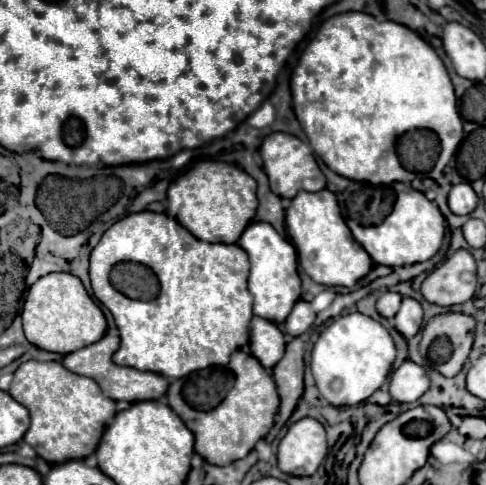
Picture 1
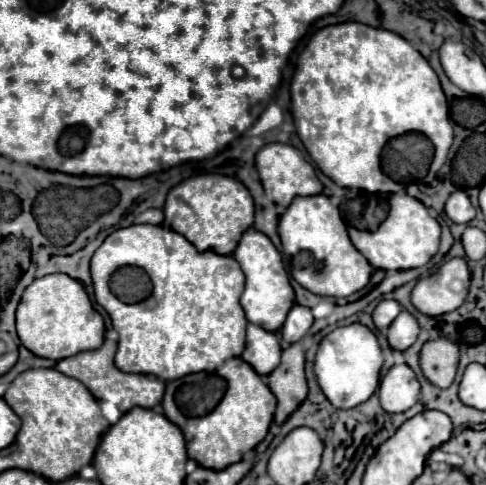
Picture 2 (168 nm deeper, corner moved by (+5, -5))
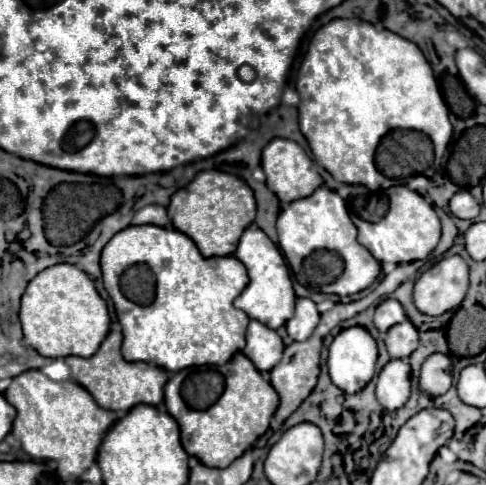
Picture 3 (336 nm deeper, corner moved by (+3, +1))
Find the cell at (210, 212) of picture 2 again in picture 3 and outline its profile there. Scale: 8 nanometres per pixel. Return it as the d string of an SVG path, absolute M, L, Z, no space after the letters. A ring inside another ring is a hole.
M201 171L187 187L171 197L167 211L173 227L191 237L203 257L223 257L235 253L241 233L253 223L255 197L251 187L231 173Z

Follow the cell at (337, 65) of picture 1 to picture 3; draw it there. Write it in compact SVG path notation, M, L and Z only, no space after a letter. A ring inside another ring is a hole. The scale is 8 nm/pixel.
M333 19L331 23L323 25L313 35L297 77L297 93L301 97L297 107L299 127L309 141L317 165L327 169L333 175L333 179L341 183L365 185L371 191L389 189L397 185L395 179L423 173L433 163L433 146L435 161L424 175L431 178L436 172L445 170L450 156L448 147L452 139L453 127L449 119L449 108L439 93L438 84L430 63L427 63L419 47L399 37L397 33L391 33L387 29L377 31L371 23L363 19Z

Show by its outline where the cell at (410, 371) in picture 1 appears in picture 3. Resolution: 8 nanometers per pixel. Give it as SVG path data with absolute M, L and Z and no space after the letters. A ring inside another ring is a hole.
M391 359L377 377L377 401L395 411L405 405L411 395L411 367L403 359Z

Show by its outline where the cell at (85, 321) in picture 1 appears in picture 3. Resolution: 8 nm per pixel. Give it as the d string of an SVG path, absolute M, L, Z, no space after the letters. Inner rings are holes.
M69 263L47 267L29 281L19 317L27 343L43 357L91 357L97 353L111 325L107 303L97 293L95 283L85 271Z

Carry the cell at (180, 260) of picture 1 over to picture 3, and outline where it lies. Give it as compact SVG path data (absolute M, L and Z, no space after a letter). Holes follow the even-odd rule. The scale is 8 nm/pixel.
M133 225L119 231L105 245L101 253L101 271L105 289L113 299L123 327L121 353L127 361L147 361L167 371L181 371L193 365L225 365L245 347L249 317L235 307L235 299L249 283L249 277L245 265L241 265L237 257L227 255L207 259L199 253L197 245L177 229ZM151 271L157 273L157 299L156 278Z

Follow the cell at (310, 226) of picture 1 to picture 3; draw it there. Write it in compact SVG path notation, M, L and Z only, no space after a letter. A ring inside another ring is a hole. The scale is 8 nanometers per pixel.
M319 187L313 195L309 195L305 199L297 199L283 208L277 219L277 235L279 235L279 248L285 255L287 263L291 265L293 273L299 273L301 261L317 249L337 251L343 257L343 261L345 261L343 275L337 281L333 281L331 285L321 287L323 293L335 293L339 297L359 293L359 291L371 287L373 281L381 273L379 261L373 259L373 255L357 241L357 229L347 213L345 199L341 199L335 191L331 191L327 187Z

